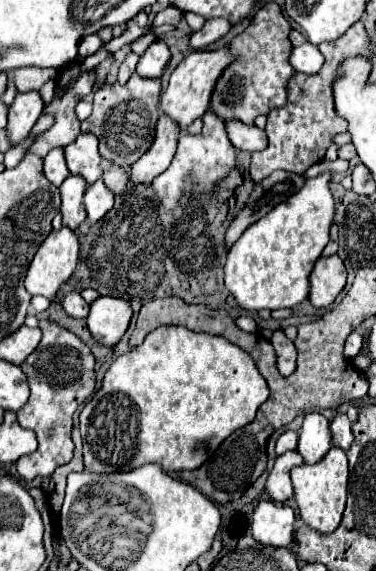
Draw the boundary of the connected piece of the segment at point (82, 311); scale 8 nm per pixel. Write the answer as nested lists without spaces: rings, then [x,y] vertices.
[[[66,293],[62,299],[62,307],[70,317],[84,319],[90,313],[90,305],[84,301],[80,293]]]

